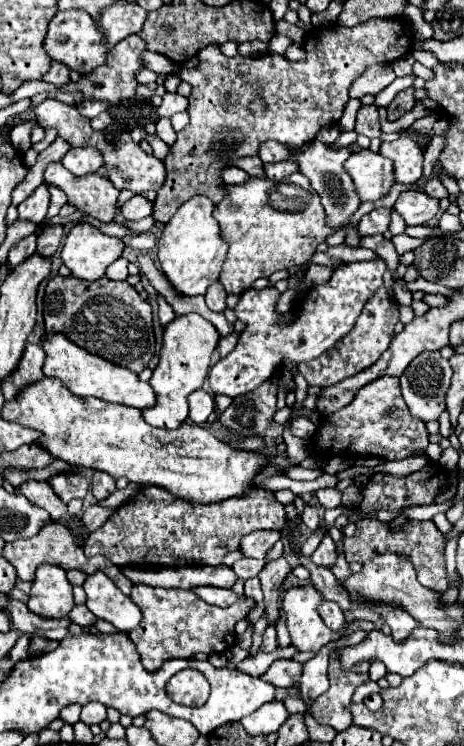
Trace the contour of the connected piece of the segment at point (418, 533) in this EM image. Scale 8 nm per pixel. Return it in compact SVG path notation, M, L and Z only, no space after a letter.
M360 520L356 524L356 532L350 538L344 538L344 550L346 550L346 560L348 562L368 562L370 556L374 554L386 554L386 552L400 552L412 556L416 574L420 584L426 588L432 588L436 592L444 592L448 588L448 578L444 572L444 536L440 530L434 526L434 522L412 522L412 528L404 528L404 532L388 532L386 522L378 520Z

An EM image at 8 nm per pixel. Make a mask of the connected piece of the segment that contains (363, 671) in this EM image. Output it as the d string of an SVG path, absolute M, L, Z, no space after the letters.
M336 652L330 654L330 688L312 704L312 716L318 724L328 724L334 730L346 730L352 724L348 710L356 684L368 680L368 664L358 664L350 672L344 672L336 660Z

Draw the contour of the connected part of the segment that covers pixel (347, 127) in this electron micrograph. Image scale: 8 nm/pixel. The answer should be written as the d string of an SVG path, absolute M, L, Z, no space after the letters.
M352 99L348 101L343 115L337 122L337 128L341 131L340 133L354 130L356 114L361 105L362 104L359 99Z

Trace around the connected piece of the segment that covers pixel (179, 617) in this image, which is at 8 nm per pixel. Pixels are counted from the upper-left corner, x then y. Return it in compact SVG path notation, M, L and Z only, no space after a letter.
M134 584L130 598L142 610L142 622L128 636L136 644L142 666L148 672L160 670L160 666L172 658L192 658L198 652L224 652L230 644L234 644L234 624L246 618L254 608L252 598L244 598L228 608L220 608L200 600L192 590L172 590L148 584Z

